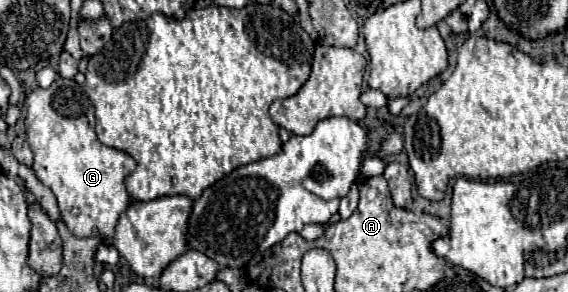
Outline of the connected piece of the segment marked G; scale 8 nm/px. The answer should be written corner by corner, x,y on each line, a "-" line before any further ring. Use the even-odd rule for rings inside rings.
56,78
50,88
34,88
26,100
26,138
34,152
32,170
36,178
48,186
62,214
62,220
78,238
84,236
114,236
120,214
130,204
124,178
134,172
136,162
122,150
104,146
94,132
94,108
84,88
76,80
-
78,206
80,214
72,216
72,208

